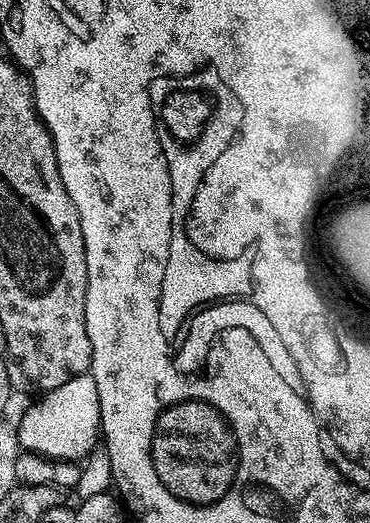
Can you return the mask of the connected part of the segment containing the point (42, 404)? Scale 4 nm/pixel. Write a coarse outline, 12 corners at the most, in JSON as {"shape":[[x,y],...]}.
{"shape":[[75,376],[43,393],[21,449],[83,461],[102,436],[98,386]]}

